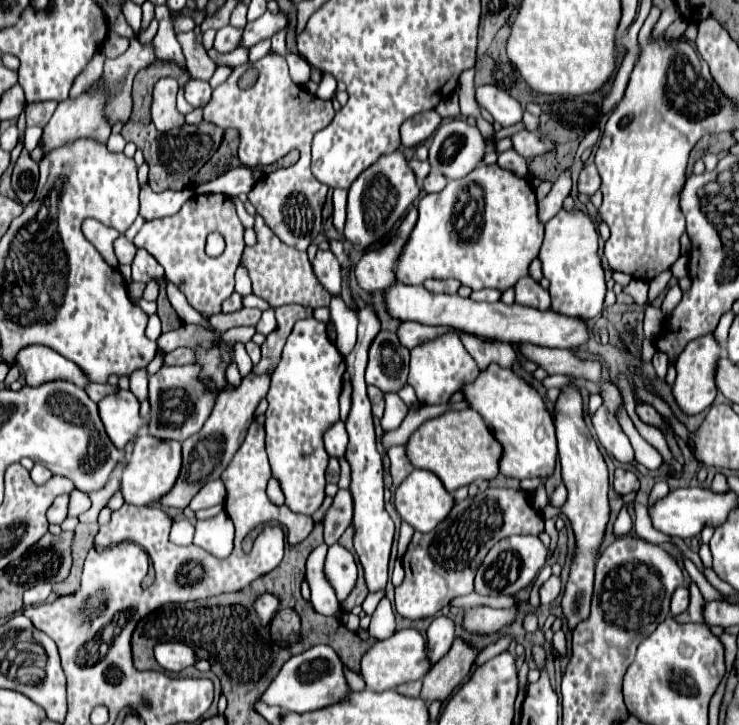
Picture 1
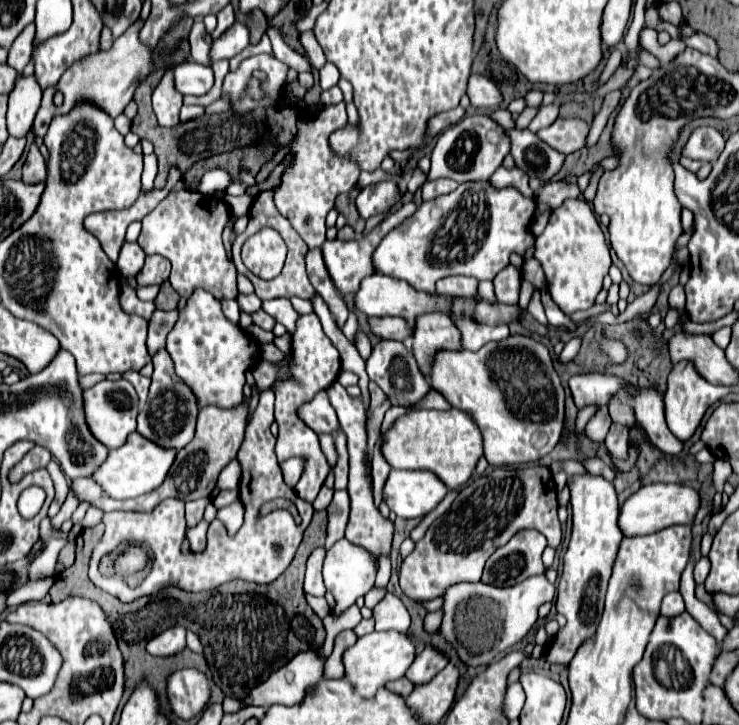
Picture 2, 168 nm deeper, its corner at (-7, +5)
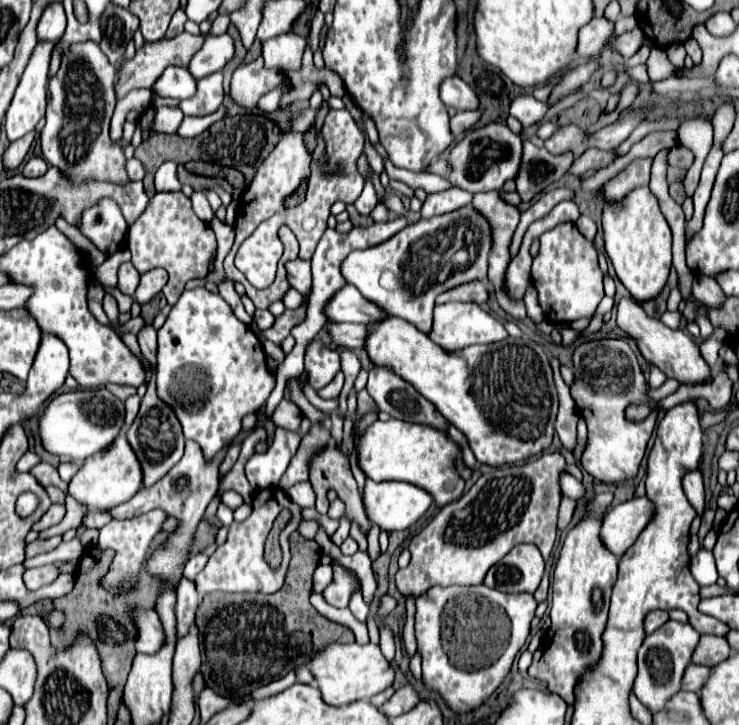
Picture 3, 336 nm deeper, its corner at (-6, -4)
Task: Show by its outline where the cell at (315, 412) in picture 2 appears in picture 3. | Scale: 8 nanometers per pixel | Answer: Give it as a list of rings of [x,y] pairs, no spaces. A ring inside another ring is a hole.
[[[283,399],[273,415],[269,415],[269,419],[275,423],[275,427],[283,427],[283,429],[289,429],[289,431],[297,431],[299,423],[301,423],[301,415],[299,415],[299,409],[293,401],[287,401]]]

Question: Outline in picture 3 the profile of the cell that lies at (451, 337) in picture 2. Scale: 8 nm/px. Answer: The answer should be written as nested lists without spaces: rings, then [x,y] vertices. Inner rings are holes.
[[[467,205],[465,209],[407,225],[381,245],[349,253],[341,263],[341,275],[387,315],[401,317],[429,333],[435,297],[465,281],[487,279],[489,253],[491,237],[485,217]]]

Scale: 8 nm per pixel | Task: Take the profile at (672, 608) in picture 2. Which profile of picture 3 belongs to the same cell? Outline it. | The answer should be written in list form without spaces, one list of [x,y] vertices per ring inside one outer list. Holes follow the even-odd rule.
[[[651,611],[651,613],[647,613],[647,615],[645,615],[645,633],[647,633],[647,635],[653,633],[653,631],[659,629],[667,619],[669,619],[667,611]]]

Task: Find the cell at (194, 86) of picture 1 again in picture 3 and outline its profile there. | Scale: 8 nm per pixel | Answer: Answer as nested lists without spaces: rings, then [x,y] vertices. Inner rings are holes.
[[[169,67],[153,83],[153,93],[165,99],[189,99],[195,93],[195,79],[189,77],[189,71],[183,67]]]

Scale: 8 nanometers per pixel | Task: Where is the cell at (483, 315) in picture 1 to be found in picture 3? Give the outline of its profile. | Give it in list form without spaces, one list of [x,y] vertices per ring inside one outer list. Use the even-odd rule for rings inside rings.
[[[343,285],[325,305],[325,317],[333,323],[363,323],[371,325],[385,317],[371,301],[365,301],[353,285]]]

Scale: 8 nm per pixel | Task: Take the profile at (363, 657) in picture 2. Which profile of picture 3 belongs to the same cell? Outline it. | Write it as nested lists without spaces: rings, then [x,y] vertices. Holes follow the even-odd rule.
[[[329,643],[321,651],[315,653],[315,657],[309,663],[311,675],[315,679],[315,685],[321,691],[321,699],[327,705],[349,705],[361,699],[371,699],[373,695],[381,693],[393,683],[393,669],[389,661],[381,655],[381,649],[373,643],[359,645],[341,645],[341,643]]]

